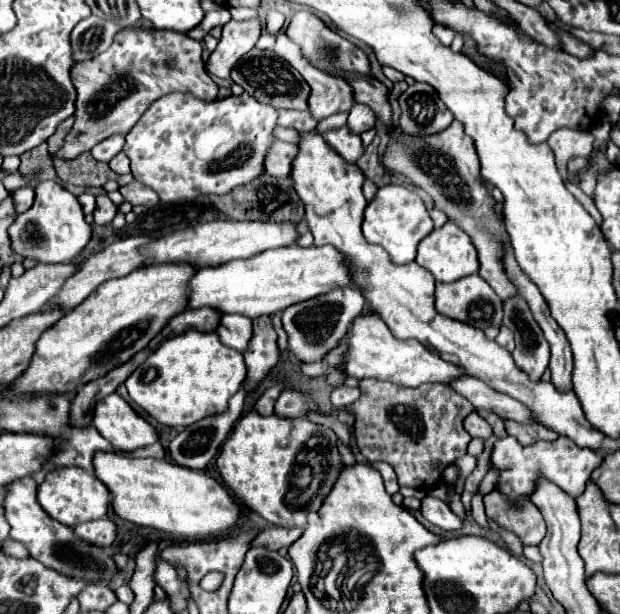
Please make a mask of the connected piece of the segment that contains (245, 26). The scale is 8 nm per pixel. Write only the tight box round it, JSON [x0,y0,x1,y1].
[204,19,262,79]

